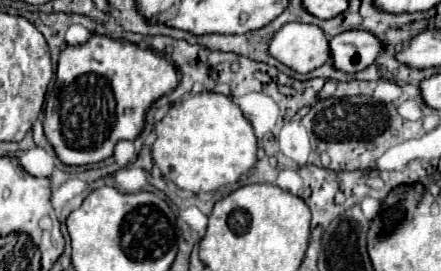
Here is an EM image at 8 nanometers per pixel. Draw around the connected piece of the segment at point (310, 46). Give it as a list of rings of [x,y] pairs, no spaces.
[[[306,23],[284,25],[270,41],[270,55],[298,73],[310,73],[332,59],[326,33]]]

